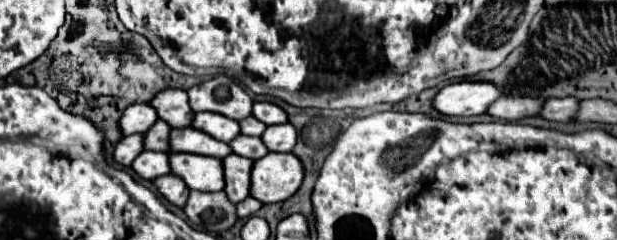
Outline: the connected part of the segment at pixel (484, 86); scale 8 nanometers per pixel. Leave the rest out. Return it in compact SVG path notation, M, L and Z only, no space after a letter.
M459 81L445 85L433 105L443 115L481 115L501 97L499 85L493 81Z

